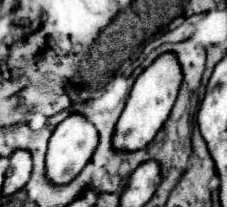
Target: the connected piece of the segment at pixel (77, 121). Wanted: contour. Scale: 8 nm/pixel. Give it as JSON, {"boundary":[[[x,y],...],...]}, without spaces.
{"boundary":[[[71,114],[53,132],[47,150],[47,178],[53,184],[71,182],[93,156],[99,134],[83,114]]]}

